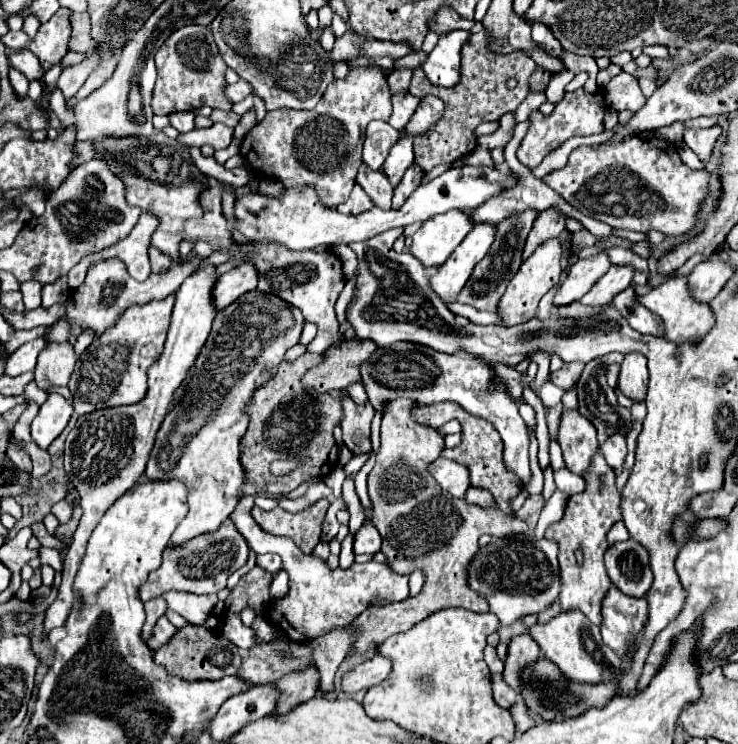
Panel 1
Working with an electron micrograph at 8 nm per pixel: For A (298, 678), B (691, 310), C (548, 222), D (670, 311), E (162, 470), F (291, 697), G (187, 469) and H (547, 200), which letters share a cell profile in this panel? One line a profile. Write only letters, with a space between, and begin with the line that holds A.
A F
B D
C
E G
H

